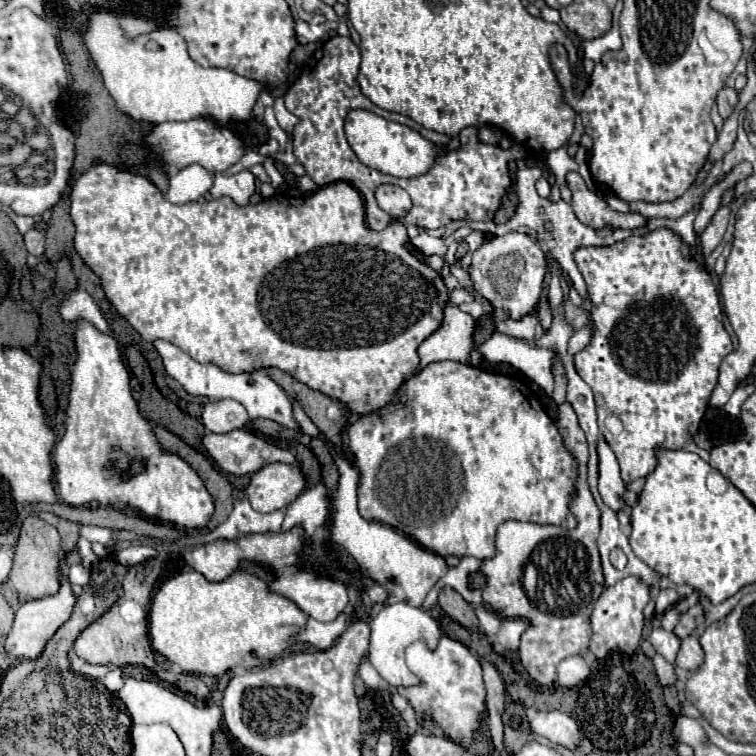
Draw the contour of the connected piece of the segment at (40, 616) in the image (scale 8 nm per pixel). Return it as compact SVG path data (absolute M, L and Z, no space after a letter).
M66 580L60 582L60 590L52 596L44 596L40 600L28 600L16 610L14 626L6 638L6 652L14 658L36 658L44 650L48 638L70 618L72 608L76 604L76 596Z

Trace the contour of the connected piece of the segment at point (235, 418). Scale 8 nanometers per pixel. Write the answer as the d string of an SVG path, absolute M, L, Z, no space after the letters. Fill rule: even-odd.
M216 400L204 406L202 422L210 432L228 432L244 428L248 422L248 414L236 400Z

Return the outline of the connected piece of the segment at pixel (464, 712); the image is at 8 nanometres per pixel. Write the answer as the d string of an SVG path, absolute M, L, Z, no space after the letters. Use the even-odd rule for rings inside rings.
M442 634L434 650L422 640L412 642L406 648L406 664L410 672L420 678L420 684L412 688L398 688L398 692L412 704L420 718L436 722L450 740L470 748L478 728L482 726L482 714L486 710L486 688L478 658L462 642Z

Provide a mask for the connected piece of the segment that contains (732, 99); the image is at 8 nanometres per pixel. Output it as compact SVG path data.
M724 86L720 92L718 92L718 98L716 98L716 104L718 104L718 110L720 110L720 116L726 120L732 112L732 108L736 106L736 100L738 100L738 92L734 88L728 88Z

